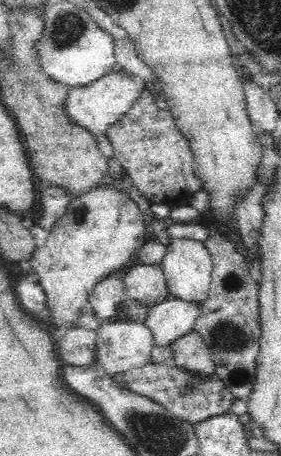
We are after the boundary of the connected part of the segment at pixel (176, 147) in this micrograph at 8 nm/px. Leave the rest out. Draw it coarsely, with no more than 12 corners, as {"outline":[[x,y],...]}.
{"outline":[[148,89],[105,132],[150,204],[203,189],[189,139]]}

